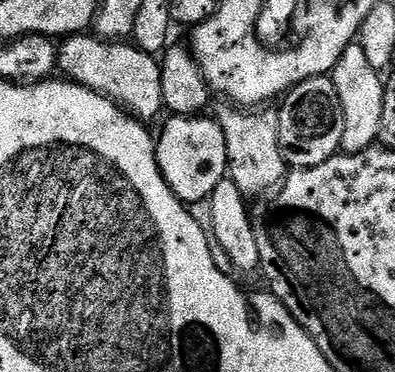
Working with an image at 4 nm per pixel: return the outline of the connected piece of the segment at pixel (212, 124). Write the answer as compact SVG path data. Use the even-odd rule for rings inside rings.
M206 114L201 116L171 115L170 121L163 126L162 133L157 133L156 136L158 165L164 182L168 182L172 194L176 194L176 198L180 198L187 206L201 200L209 200L212 190L216 190L216 186L220 186L220 182L228 176L228 150L224 142L224 130L219 126L217 119L210 117L209 120L208 117L209 115Z

